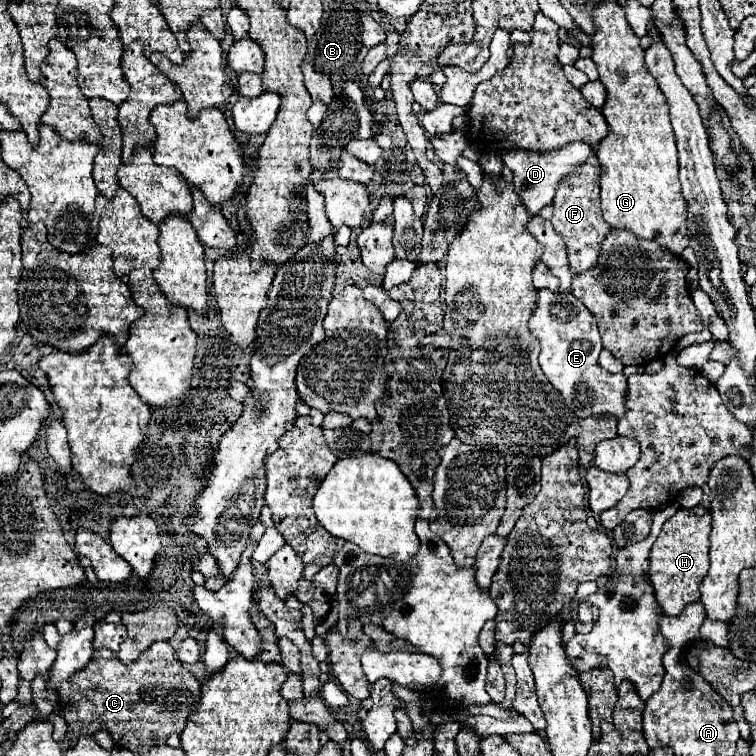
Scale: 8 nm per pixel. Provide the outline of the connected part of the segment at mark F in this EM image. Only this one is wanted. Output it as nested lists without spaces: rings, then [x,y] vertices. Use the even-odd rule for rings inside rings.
[[[589,154],[589,158],[577,166],[573,172],[563,176],[559,182],[559,188],[553,198],[553,226],[555,230],[565,238],[567,242],[567,252],[569,252],[569,264],[571,264],[571,274],[581,274],[583,270],[589,270],[595,266],[601,242],[605,240],[607,232],[611,226],[603,220],[601,208],[599,208],[599,162],[595,154]]]

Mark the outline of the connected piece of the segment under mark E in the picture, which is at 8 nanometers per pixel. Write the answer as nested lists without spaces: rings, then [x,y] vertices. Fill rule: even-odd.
[[[537,292],[537,308],[529,320],[531,334],[541,342],[539,364],[553,388],[563,396],[565,406],[575,414],[575,418],[589,418],[597,414],[613,414],[621,418],[625,414],[625,394],[627,378],[623,374],[611,374],[599,366],[601,336],[597,320],[593,314],[569,292]],[[579,386],[587,386],[587,398],[591,402],[573,402],[579,396]]]

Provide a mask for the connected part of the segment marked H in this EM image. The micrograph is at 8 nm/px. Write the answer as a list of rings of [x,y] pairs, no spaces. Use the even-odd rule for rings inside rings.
[[[695,506],[695,508],[679,508],[675,516],[671,516],[665,524],[663,530],[659,534],[659,538],[655,540],[653,548],[651,548],[651,584],[655,588],[655,598],[661,606],[661,610],[667,616],[677,616],[679,612],[683,612],[683,608],[691,602],[699,600],[699,584],[701,580],[707,576],[709,570],[709,532],[711,532],[711,514],[707,508],[703,506]]]

